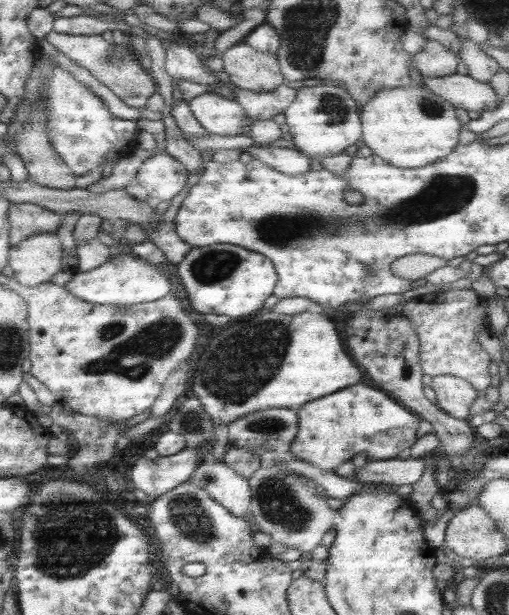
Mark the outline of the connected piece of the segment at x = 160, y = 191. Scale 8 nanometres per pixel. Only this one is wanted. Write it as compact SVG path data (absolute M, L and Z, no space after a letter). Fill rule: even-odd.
M161 150L143 162L135 179L146 189L151 202L159 203L170 201L175 195L178 195L186 187L188 176L185 165L182 165L177 158Z

